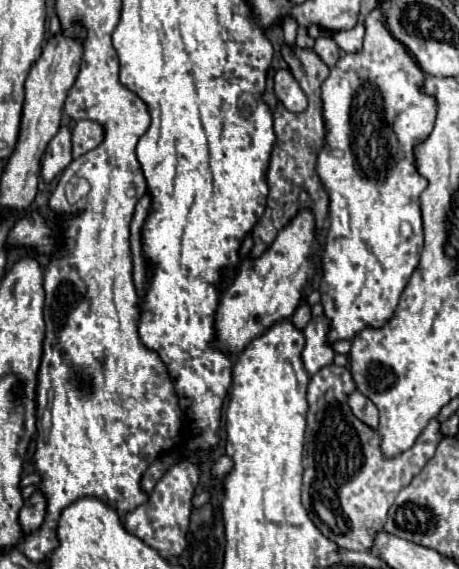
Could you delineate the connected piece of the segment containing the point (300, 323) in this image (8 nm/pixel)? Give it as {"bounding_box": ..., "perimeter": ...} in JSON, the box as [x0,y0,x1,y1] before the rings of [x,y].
{"bounding_box":[293,303,311,329],"perimeter":[[[303,303],[303,305],[299,305],[297,307],[297,311],[293,313],[293,323],[299,327],[299,329],[303,329],[309,321],[311,321],[311,305],[307,305],[307,303]]]}

